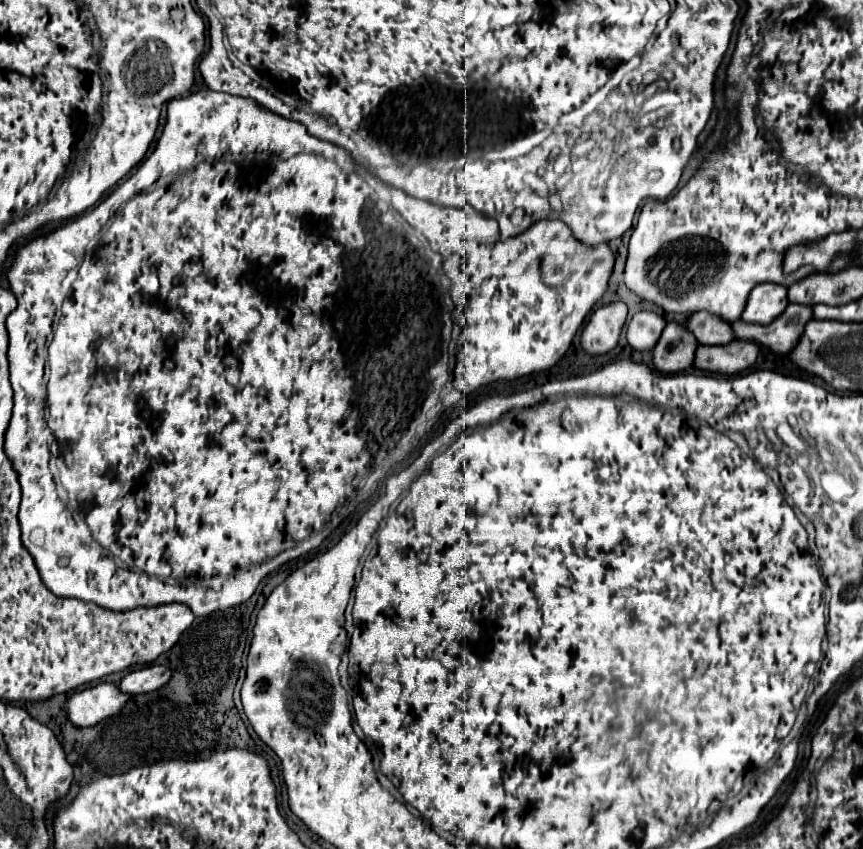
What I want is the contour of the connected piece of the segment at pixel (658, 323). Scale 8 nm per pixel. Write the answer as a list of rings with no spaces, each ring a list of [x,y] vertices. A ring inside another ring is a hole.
[[[638,311],[626,331],[628,343],[638,351],[650,351],[660,339],[666,327],[666,319],[652,311]]]

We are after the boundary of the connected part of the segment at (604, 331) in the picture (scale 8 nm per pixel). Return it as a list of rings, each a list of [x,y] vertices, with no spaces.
[[[622,301],[598,307],[582,331],[582,347],[590,355],[604,355],[618,345],[622,327],[626,323],[628,307]]]

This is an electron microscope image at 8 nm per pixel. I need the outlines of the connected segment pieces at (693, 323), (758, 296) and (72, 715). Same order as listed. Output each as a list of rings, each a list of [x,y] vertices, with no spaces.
[[[698,311],[690,317],[686,327],[696,335],[696,339],[704,345],[724,345],[732,343],[732,325],[724,323],[718,315],[708,311]]]
[[[776,283],[756,285],[748,297],[748,305],[742,313],[742,321],[746,323],[772,323],[780,311],[788,307],[788,289]]]
[[[100,683],[96,687],[84,689],[74,693],[68,703],[68,719],[76,727],[92,727],[102,719],[116,715],[128,701],[132,699],[130,693],[122,693],[112,683]]]

